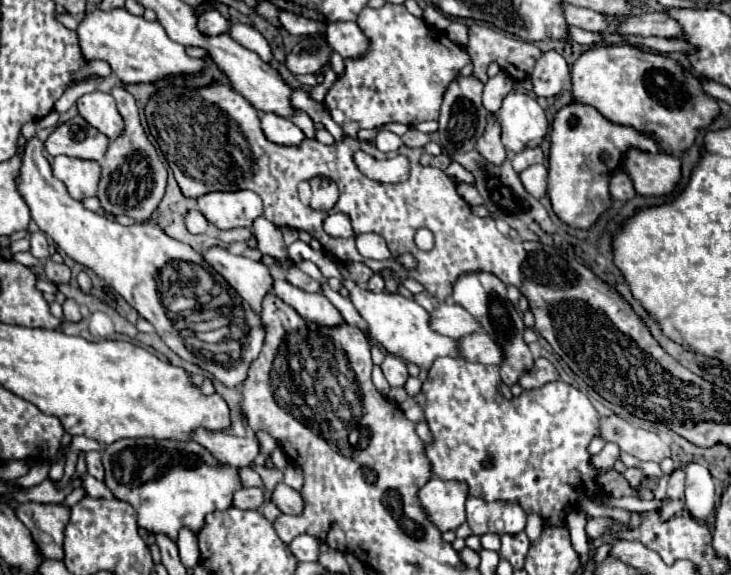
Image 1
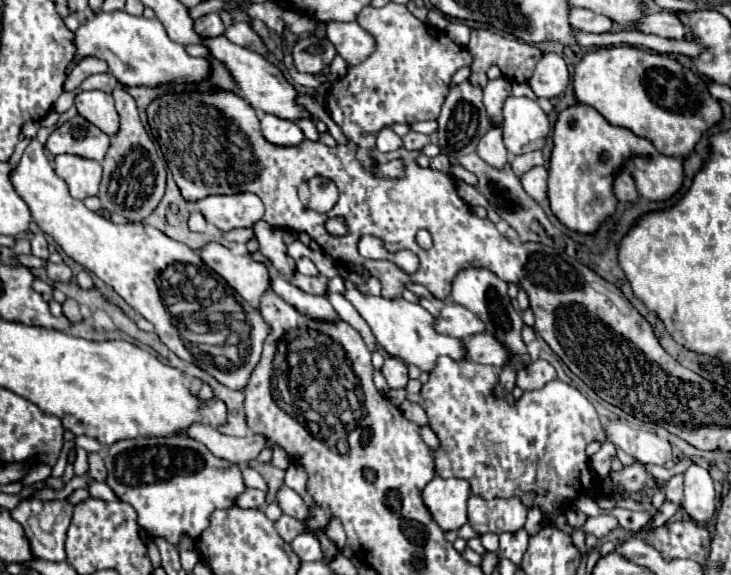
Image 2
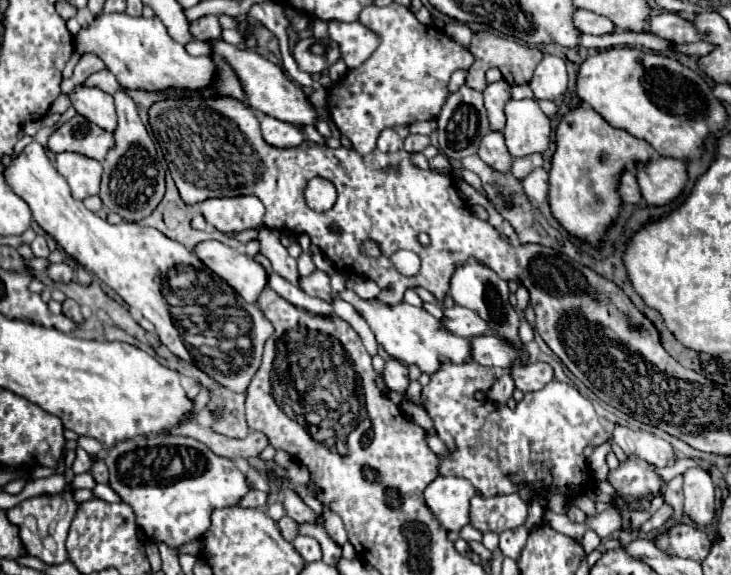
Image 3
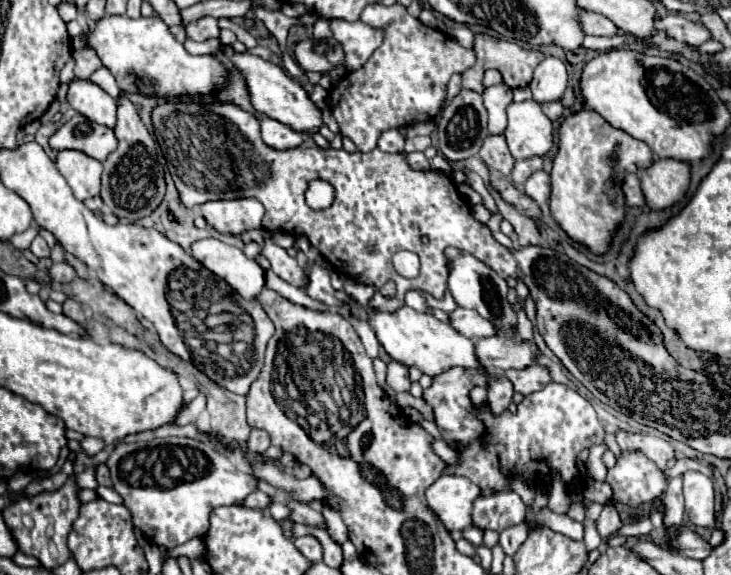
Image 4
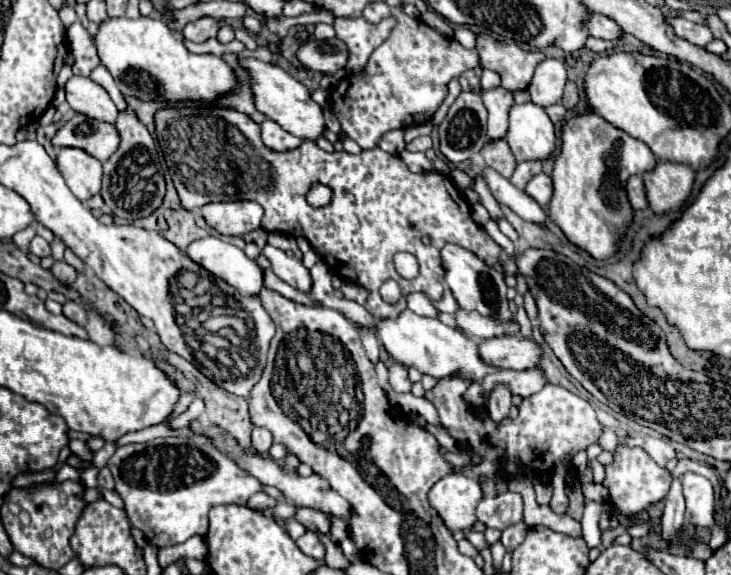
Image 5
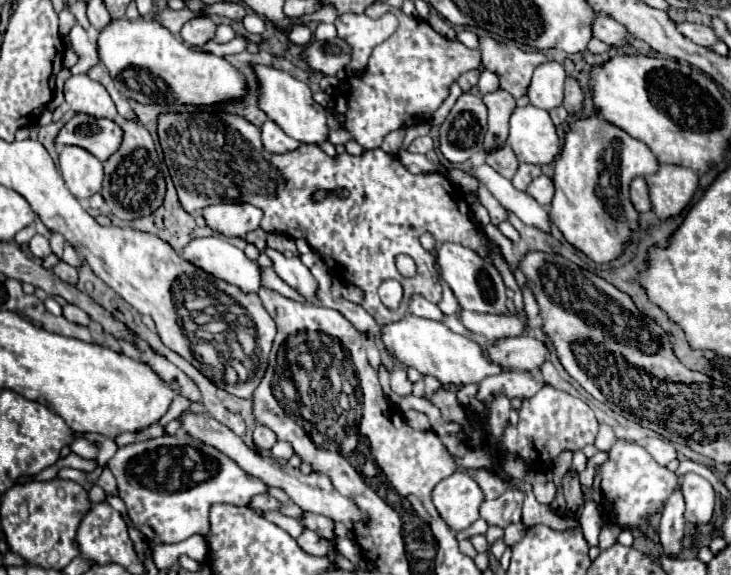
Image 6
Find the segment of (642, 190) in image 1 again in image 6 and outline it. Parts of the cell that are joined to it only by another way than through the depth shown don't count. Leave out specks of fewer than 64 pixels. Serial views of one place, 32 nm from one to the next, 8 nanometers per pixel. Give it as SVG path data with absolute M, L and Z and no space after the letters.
M662 164L660 170L646 178L650 188L652 210L660 220L678 216L692 200L698 188L698 174L684 166Z

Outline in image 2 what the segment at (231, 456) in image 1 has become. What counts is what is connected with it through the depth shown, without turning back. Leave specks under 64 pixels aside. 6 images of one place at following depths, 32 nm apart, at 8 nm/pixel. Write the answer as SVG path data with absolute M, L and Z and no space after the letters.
M190 424L184 432L186 436L202 442L214 456L230 460L230 462L250 462L254 460L266 446L266 436L250 432L244 438L234 438L220 434L216 428L202 426L202 424Z

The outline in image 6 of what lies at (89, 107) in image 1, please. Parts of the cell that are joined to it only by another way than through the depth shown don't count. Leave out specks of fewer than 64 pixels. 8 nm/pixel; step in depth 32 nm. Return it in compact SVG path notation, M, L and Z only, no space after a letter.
M86 74L70 76L64 84L64 100L74 112L84 112L96 118L112 118L116 120L116 106L106 92L106 88L90 80Z

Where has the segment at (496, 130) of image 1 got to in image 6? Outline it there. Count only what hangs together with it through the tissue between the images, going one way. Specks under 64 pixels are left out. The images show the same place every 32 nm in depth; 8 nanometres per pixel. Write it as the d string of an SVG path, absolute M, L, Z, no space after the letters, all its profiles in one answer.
M502 146L496 152L485 154L485 160L500 176L508 180L512 179L518 169L518 160L510 146Z

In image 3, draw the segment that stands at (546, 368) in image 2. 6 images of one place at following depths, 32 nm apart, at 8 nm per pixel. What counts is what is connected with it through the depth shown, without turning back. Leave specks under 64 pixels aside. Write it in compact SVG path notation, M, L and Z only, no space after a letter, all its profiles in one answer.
M536 362L536 364L526 364L526 366L516 366L510 370L510 376L516 384L518 390L526 392L534 392L534 390L542 390L550 380L554 380L552 368L544 362Z

